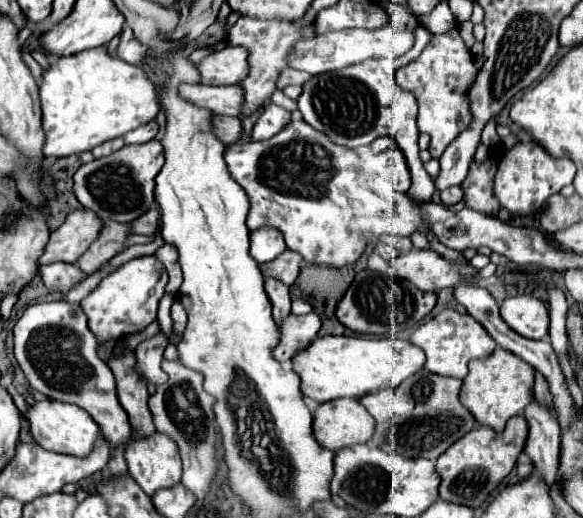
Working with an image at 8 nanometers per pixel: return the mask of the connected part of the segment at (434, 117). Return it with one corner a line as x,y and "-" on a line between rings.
458,30
448,34
434,34
434,42
408,66
396,72
396,80
402,88
410,90
420,106
418,128
420,132
430,134
430,154
440,156
446,146
470,124
470,108
466,90
472,86
478,68
474,66
474,58
470,50
464,46

